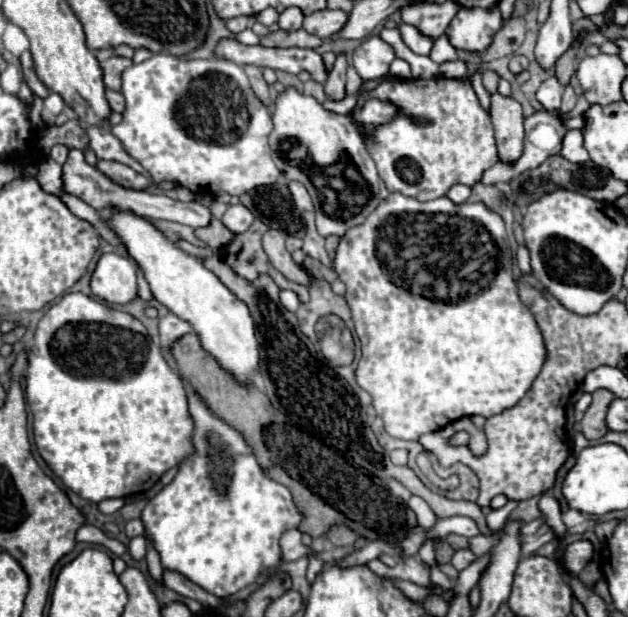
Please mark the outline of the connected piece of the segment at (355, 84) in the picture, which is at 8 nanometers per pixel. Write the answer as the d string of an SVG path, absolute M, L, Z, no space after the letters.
M348 66L348 82L346 82L346 92L354 94L358 92L362 86L362 78L358 76L358 72L354 70L354 66Z

